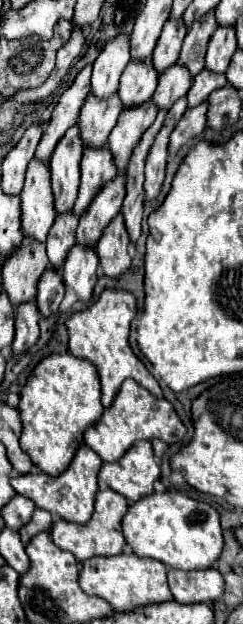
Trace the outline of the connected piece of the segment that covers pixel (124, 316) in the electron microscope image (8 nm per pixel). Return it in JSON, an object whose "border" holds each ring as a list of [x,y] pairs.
{"border":[[[106,288],[102,290],[100,298],[92,302],[88,308],[74,312],[66,320],[66,330],[68,330],[68,350],[76,358],[84,358],[96,366],[100,386],[102,386],[102,406],[108,408],[120,388],[120,384],[126,378],[134,378],[142,388],[152,392],[154,396],[162,398],[162,390],[158,380],[148,372],[148,368],[136,358],[128,344],[128,334],[130,334],[130,322],[136,316],[136,300],[130,292],[126,290],[114,290]]]}

